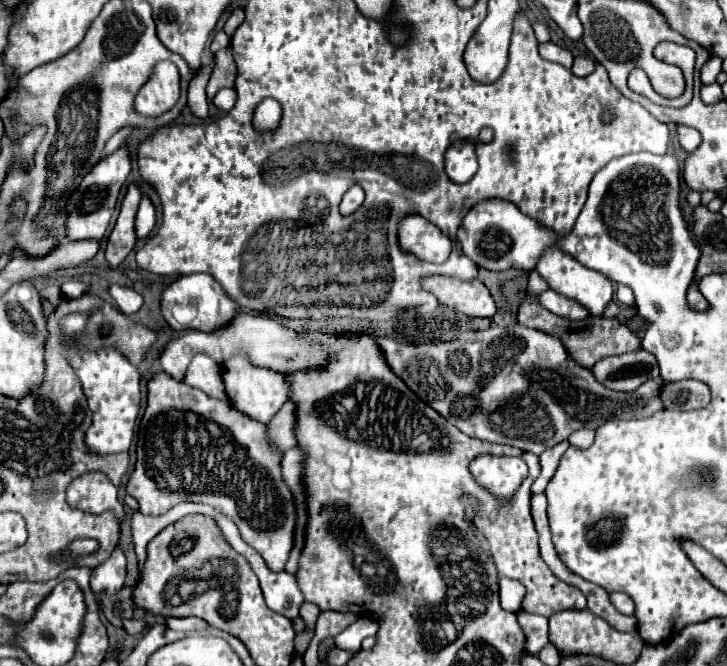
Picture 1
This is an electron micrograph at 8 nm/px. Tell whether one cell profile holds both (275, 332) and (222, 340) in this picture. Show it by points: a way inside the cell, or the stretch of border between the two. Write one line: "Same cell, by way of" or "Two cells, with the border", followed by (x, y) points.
Same cell, by way of (248, 334)

